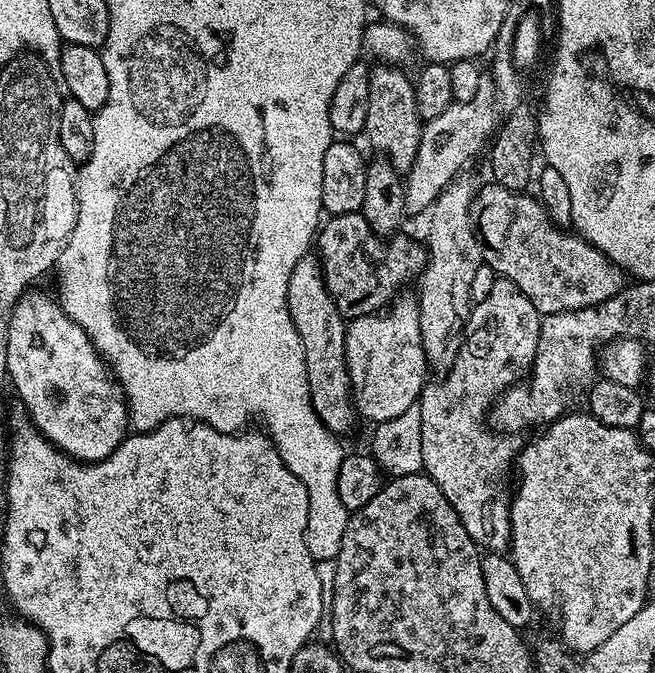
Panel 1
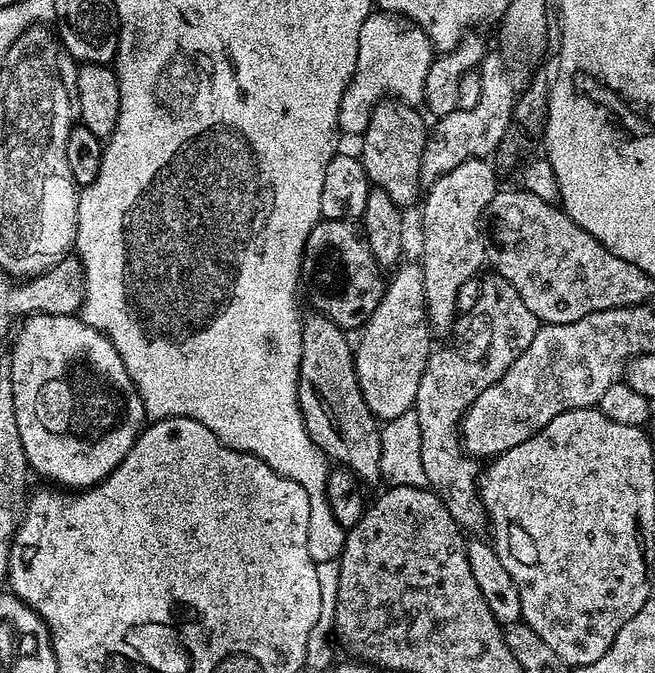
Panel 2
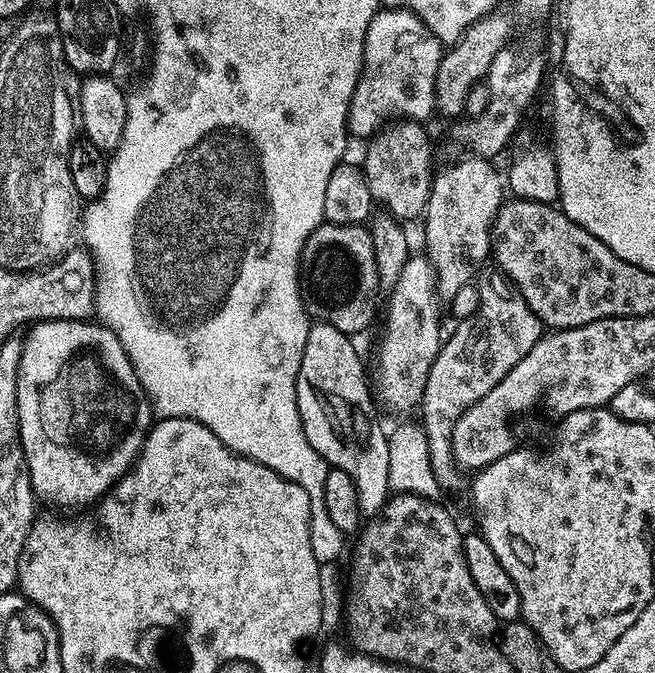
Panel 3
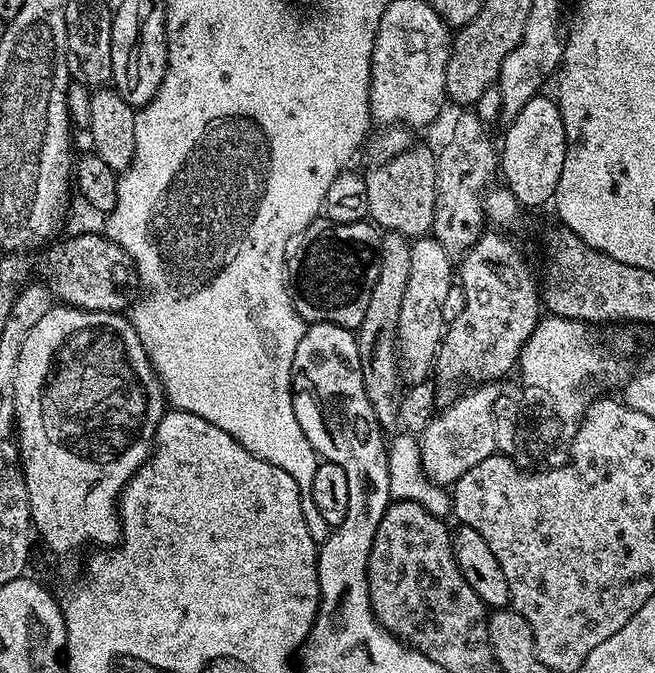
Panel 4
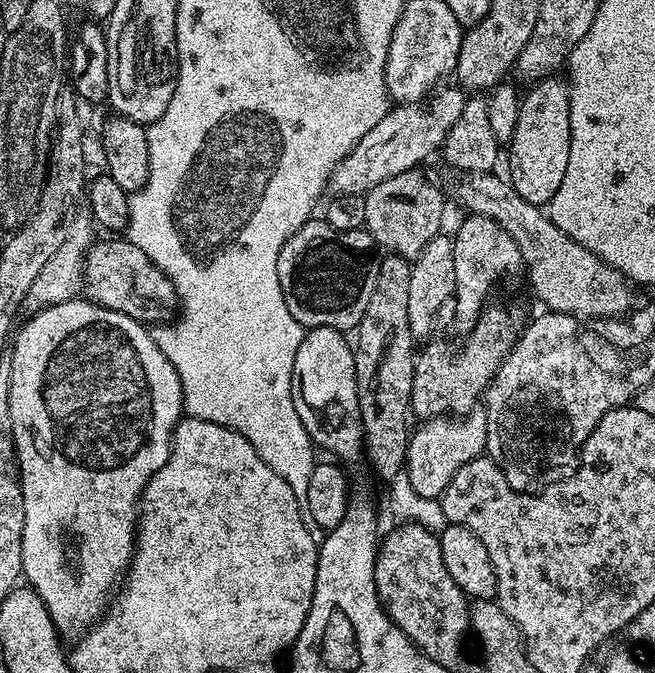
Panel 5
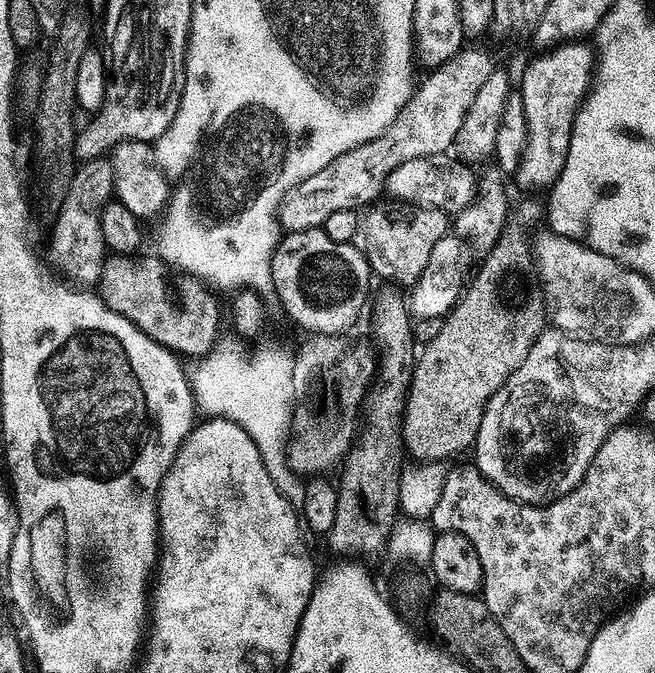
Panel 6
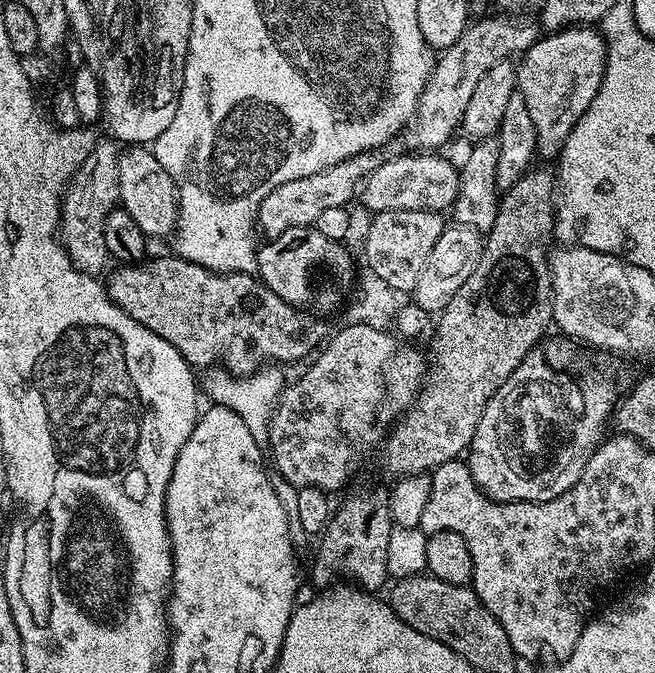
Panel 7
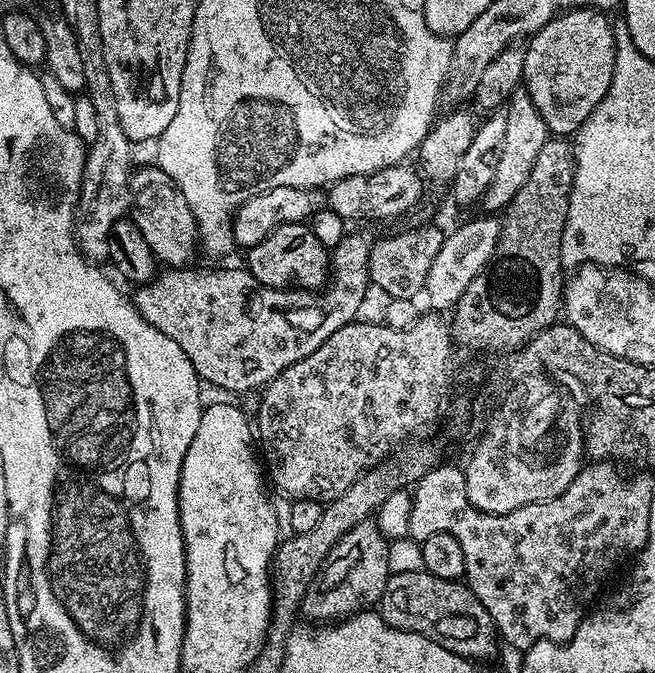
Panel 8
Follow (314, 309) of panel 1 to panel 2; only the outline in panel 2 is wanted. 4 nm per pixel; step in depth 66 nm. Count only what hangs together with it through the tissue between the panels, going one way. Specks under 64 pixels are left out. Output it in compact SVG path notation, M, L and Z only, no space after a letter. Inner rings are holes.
M312 314L303 325L298 398L306 430L329 461L348 468L365 485L377 482L381 479L381 425L358 386L353 345L344 337L345 329L328 316Z

